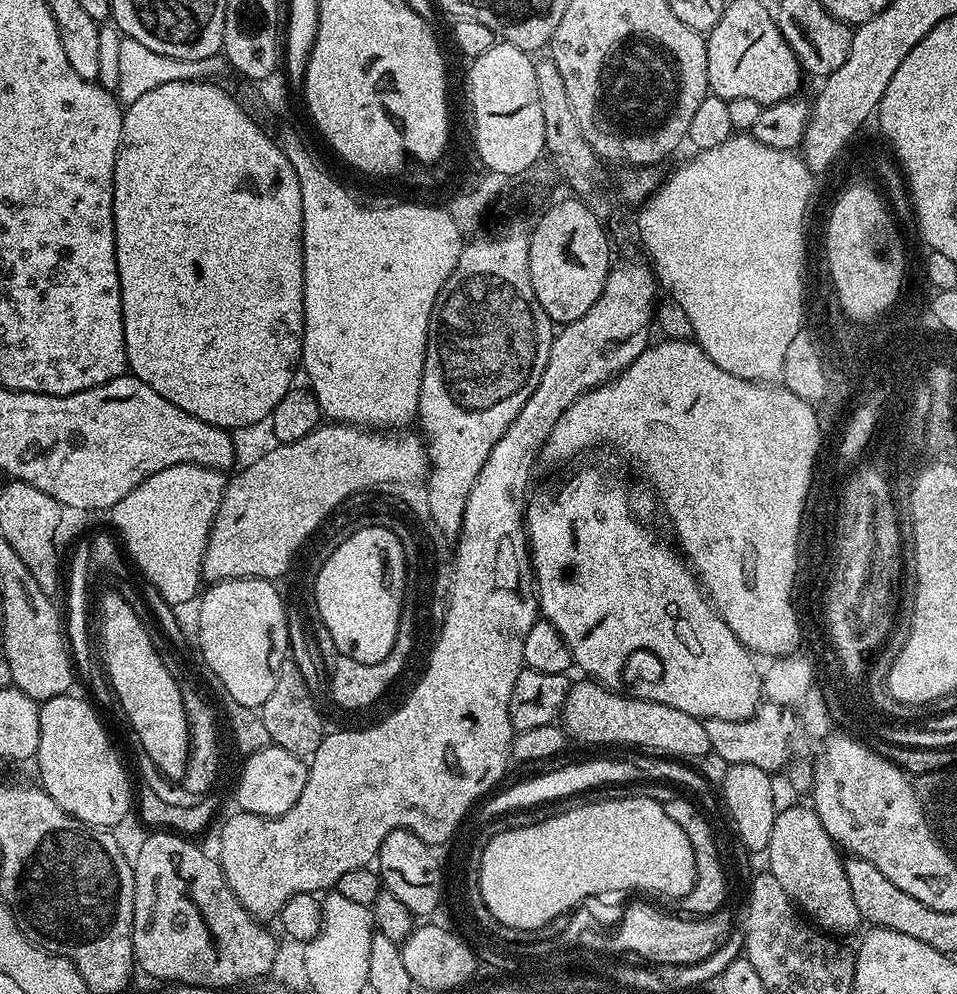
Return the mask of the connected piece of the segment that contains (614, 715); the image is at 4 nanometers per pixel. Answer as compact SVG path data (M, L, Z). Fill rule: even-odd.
M580 678L569 687L568 700L559 719L571 739L573 736L588 744L621 744L624 748L641 748L644 754L679 758L684 762L695 761L712 751L701 717L682 714L674 706L640 700L620 690L609 690L591 678Z

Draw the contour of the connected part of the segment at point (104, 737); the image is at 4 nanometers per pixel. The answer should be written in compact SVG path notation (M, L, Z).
M72 695L55 696L40 704L40 737L34 757L34 765L40 771L38 784L75 820L80 820L91 828L111 830L124 815L133 811L134 784L132 788L127 774L124 773L123 762L116 757L116 752L108 741L108 732L104 729L99 714L82 697Z

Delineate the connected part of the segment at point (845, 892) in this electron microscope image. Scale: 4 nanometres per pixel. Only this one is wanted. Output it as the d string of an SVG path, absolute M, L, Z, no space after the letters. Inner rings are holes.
M797 802L777 812L766 849L767 856L767 871L778 878L782 890L786 890L792 903L815 927L828 934L852 932L861 927L858 905L850 895L850 882L846 882L841 849L832 841L830 834L826 834L826 826L822 826L815 808Z

